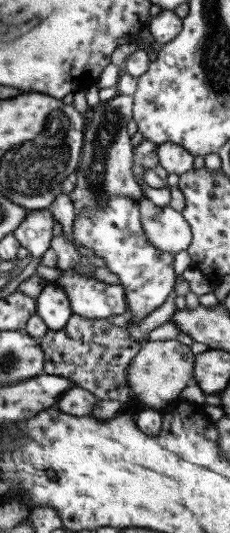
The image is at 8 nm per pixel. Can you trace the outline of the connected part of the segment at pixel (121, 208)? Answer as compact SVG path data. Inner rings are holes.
M111 197L106 205L95 209L83 209L75 218L74 239L80 245L93 249L102 257L124 286L127 304L127 318L130 324L137 324L149 313L157 310L173 293L177 283L174 272L174 253L160 251L147 240L141 224L139 202L132 197Z

